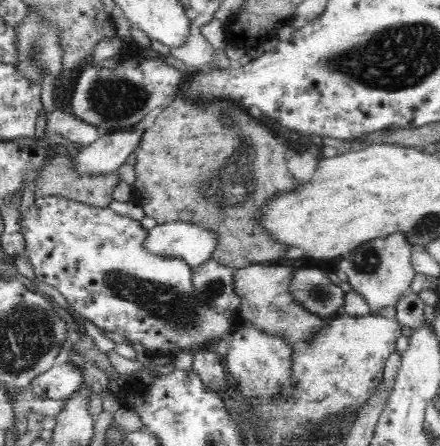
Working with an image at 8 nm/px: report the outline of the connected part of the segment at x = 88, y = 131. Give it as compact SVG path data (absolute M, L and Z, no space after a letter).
M55 108L47 114L46 129L71 141L86 146L99 139L97 127L69 114L62 108Z

